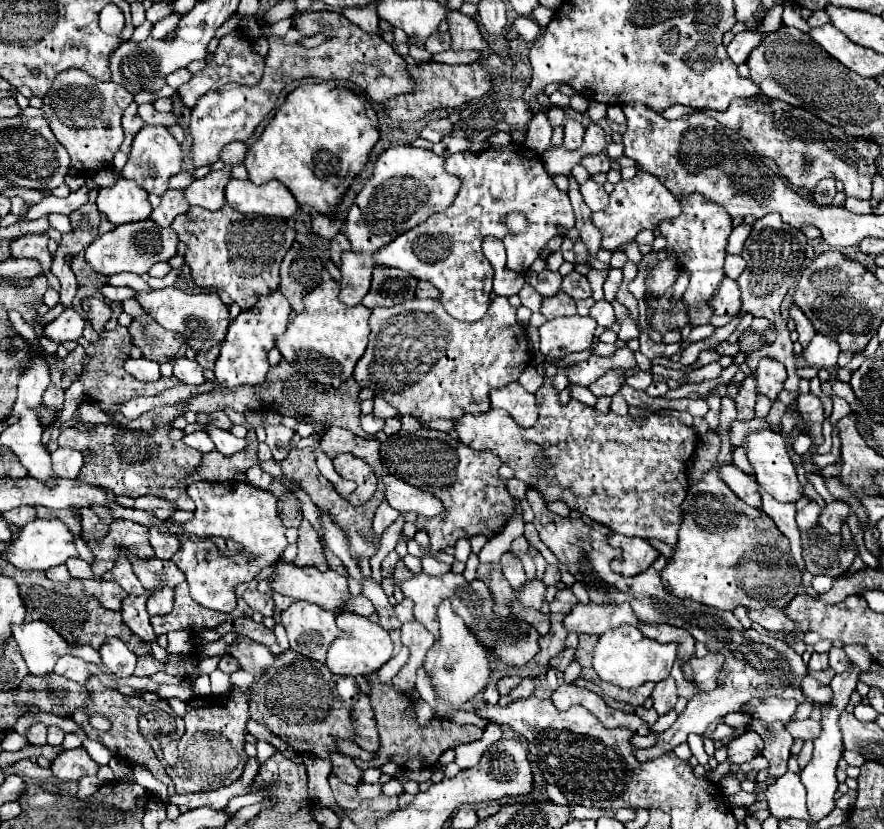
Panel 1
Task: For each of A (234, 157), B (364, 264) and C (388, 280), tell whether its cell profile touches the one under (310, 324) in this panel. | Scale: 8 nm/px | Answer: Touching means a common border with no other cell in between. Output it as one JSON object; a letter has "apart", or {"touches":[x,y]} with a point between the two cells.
{"A":"apart","B":{"touches":[342,301]},"C":{"touches":[366,306]}}

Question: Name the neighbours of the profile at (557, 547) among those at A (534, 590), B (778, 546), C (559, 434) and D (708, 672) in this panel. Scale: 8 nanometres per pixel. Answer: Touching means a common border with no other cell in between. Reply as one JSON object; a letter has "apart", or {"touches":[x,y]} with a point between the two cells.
{"A":"apart","B":{"touches":[691,600]},"C":{"touches":[540,492]},"D":{"touches":[717,674]}}

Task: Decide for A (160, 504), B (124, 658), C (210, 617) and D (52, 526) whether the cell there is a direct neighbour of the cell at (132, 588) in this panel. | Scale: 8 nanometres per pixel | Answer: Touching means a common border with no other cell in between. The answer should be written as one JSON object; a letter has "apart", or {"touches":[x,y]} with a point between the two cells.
{"A":"apart","B":"apart","C":"apart","D":"apart"}

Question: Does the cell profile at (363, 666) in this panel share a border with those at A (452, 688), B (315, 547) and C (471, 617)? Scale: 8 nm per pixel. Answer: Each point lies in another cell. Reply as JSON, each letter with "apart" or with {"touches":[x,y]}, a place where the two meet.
{"A":"apart","B":"apart","C":"apart"}

